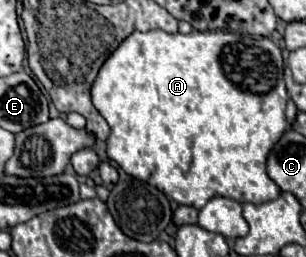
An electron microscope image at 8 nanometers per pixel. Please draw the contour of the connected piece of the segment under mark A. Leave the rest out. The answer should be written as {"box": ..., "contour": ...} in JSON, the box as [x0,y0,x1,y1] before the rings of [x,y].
{"box":[91,29,289,209],"contour":[[[159,29],[147,31],[147,33],[131,33],[103,63],[99,75],[93,83],[91,97],[93,97],[93,105],[99,109],[99,113],[105,117],[105,121],[111,127],[111,135],[107,139],[109,159],[113,159],[127,175],[131,175],[135,179],[141,179],[141,181],[151,179],[151,185],[161,189],[167,197],[171,197],[179,205],[191,205],[195,209],[201,209],[211,197],[217,197],[217,195],[235,199],[239,203],[265,203],[265,201],[277,199],[281,195],[281,189],[277,187],[277,183],[273,179],[269,179],[269,175],[265,171],[265,163],[267,163],[267,155],[269,155],[271,147],[279,141],[279,137],[287,129],[285,109],[289,99],[285,81],[283,81],[281,49],[271,39],[267,39],[267,37],[255,39],[249,35],[223,30],[193,30],[189,35],[181,35],[181,33],[171,35],[171,33],[165,33]]]}

